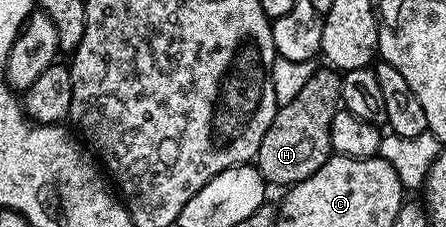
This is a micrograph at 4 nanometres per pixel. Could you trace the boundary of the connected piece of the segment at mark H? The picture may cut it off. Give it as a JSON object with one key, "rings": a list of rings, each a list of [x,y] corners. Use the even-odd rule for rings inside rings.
{"rings":[[[315,68],[312,79],[304,83],[292,103],[278,106],[272,127],[268,127],[264,139],[260,139],[256,164],[262,178],[271,186],[289,187],[308,179],[308,175],[320,171],[322,164],[332,155],[330,132],[332,119],[340,108],[342,78],[333,68],[325,68]]]}

